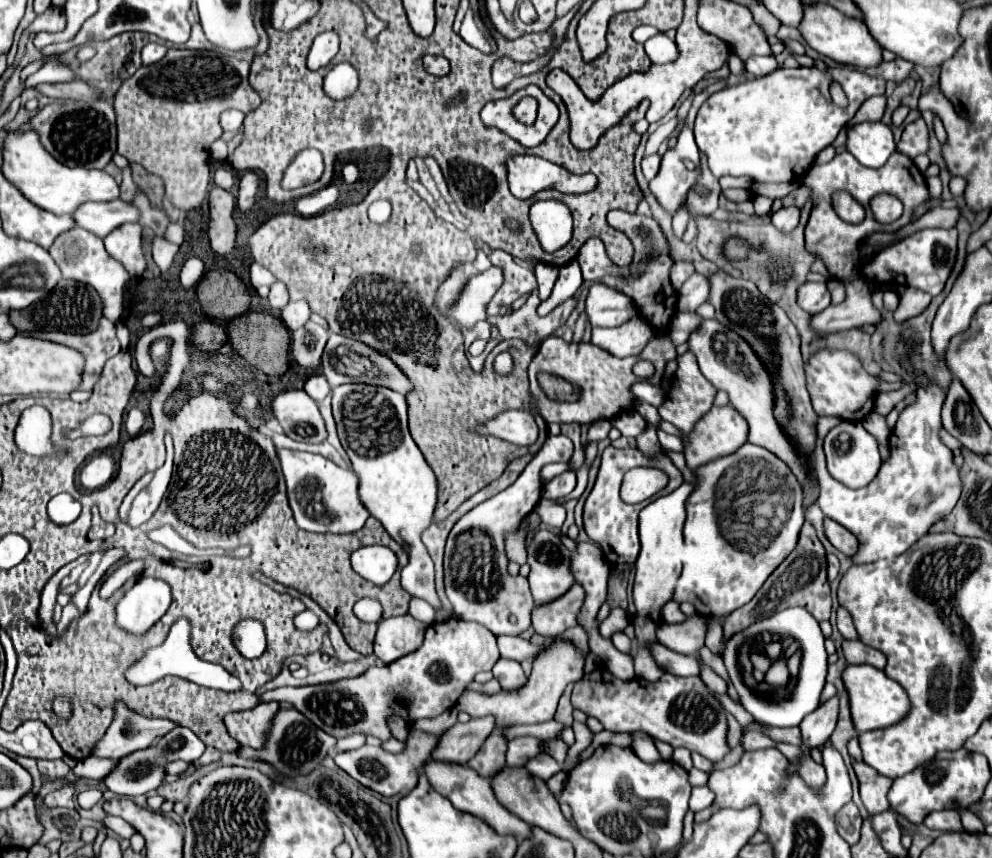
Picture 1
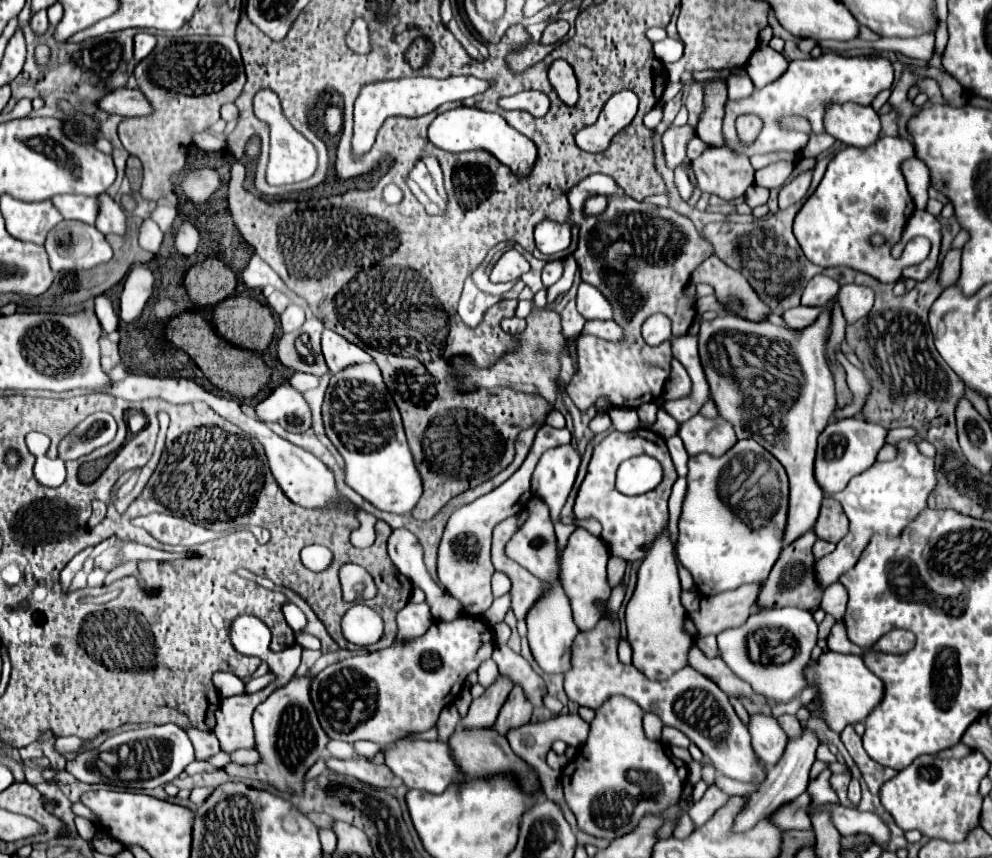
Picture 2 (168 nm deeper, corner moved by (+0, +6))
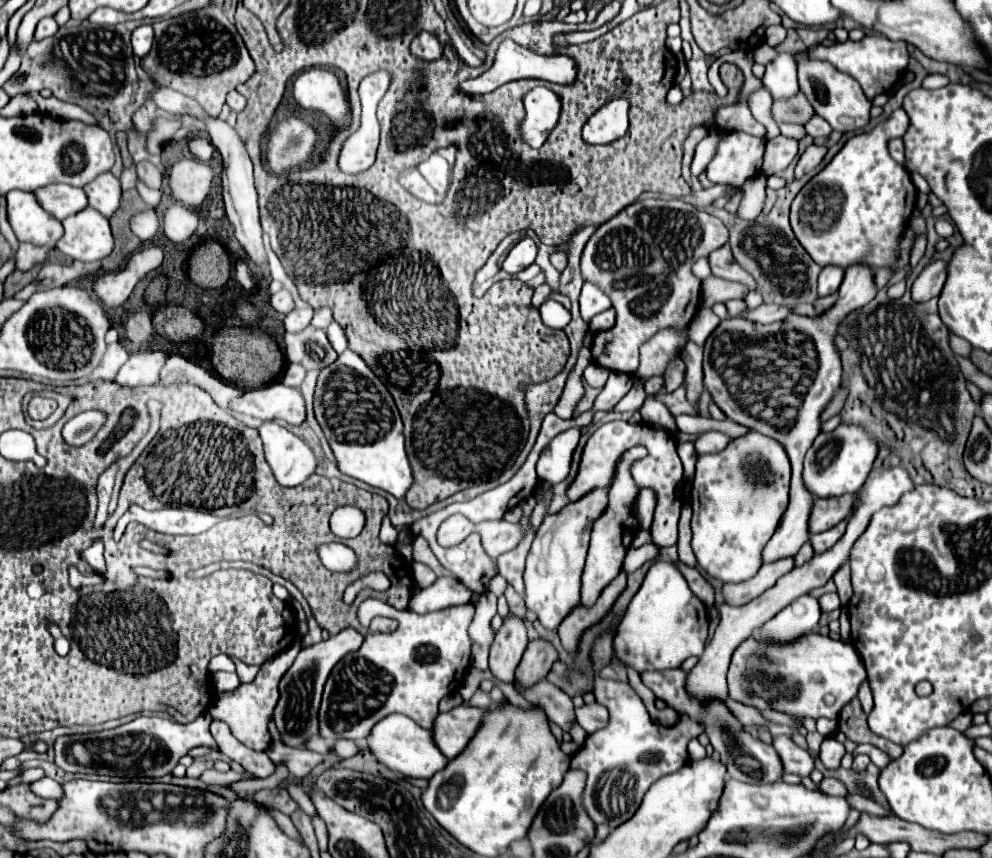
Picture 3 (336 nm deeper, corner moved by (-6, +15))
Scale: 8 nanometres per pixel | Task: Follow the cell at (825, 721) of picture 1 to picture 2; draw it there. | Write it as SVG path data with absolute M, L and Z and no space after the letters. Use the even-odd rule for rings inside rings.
M806 731L802 733L800 739L792 739L788 741L788 749L784 751L782 759L778 761L778 765L774 769L768 771L766 775L766 781L758 785L758 791L754 795L750 795L750 801L748 805L744 807L744 811L738 815L736 819L736 831L746 831L750 827L754 827L762 817L768 817L772 813L772 809L780 807L782 803L788 803L788 801L794 801L800 793L806 791L808 787L808 775L810 775L810 767L814 763L814 755L816 755L816 747L818 747L818 739L812 731Z

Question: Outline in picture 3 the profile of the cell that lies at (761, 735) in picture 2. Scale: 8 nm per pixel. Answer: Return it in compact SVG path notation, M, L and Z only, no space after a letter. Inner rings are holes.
M774 736L772 746L782 760L784 772L792 772L798 776L808 776L812 772L812 768L814 768L812 756L798 744L794 744L794 740L790 736Z

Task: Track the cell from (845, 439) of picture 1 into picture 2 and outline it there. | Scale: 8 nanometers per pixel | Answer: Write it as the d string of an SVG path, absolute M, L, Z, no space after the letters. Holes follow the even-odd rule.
M854 417L830 423L818 437L818 449L816 449L816 461L814 461L816 481L818 481L820 489L826 495L834 495L834 493L842 491L854 475L866 471L876 461L876 455L878 455L880 447L884 445L886 433L888 431L884 427L880 427L876 423L866 423L866 421L854 419Z

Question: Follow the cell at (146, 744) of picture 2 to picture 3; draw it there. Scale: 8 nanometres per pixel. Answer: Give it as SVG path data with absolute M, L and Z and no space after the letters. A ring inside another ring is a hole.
M138 716L128 724L122 724L114 730L78 734L78 736L60 736L54 744L56 764L70 774L102 774L102 776L120 776L120 778L158 778L174 770L178 760L186 756L196 746L216 746L210 734L212 716L200 716L194 722L178 724L170 718L160 716Z

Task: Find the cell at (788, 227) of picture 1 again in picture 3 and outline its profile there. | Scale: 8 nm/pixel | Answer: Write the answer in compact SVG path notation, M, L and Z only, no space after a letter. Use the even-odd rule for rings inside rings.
M816 144L808 146L806 152L800 156L800 160L796 164L796 178L802 178L804 174L812 172L822 162L824 154L826 154L826 148L824 146L816 146Z

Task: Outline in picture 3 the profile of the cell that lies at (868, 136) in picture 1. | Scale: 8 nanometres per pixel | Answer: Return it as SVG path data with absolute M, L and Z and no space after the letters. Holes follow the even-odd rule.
M796 54L796 60L798 60L800 88L806 92L816 114L822 116L836 132L856 132L870 124L872 102L864 96L862 88L856 84L854 78L844 76L842 72L838 72L834 66L826 62L808 60L806 54Z

